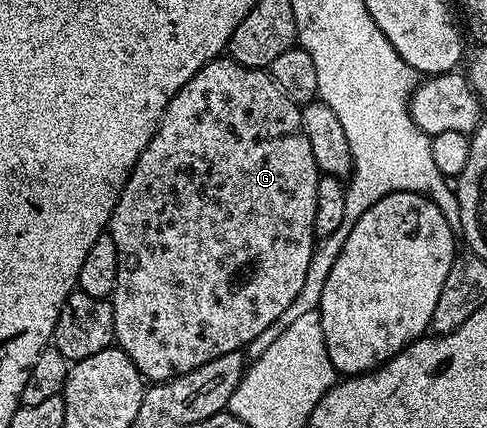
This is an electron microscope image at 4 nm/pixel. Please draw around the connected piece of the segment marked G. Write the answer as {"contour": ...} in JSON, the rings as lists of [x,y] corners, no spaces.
{"contour":[[[219,56],[215,58],[214,61],[209,62],[207,66],[202,66],[200,72],[196,72],[196,76],[192,76],[192,80],[188,80],[188,84],[184,84],[184,88],[180,88],[180,92],[176,92],[176,96],[172,96],[168,108],[162,113],[161,120],[158,121],[158,130],[152,136],[148,148],[144,148],[140,160],[136,160],[134,170],[130,173],[128,180],[124,184],[122,195],[116,204],[116,208],[112,212],[110,225],[108,227],[108,232],[112,236],[112,240],[118,249],[118,275],[116,276],[116,288],[112,295],[116,345],[119,350],[123,350],[123,352],[130,357],[132,364],[136,364],[136,368],[141,372],[143,379],[149,380],[154,384],[169,382],[171,378],[179,378],[180,375],[192,372],[196,368],[200,368],[204,364],[208,364],[228,352],[236,352],[237,350],[246,348],[249,342],[256,341],[257,338],[301,296],[302,289],[306,286],[306,277],[310,274],[310,261],[314,258],[314,242],[316,243],[316,235],[314,233],[314,221],[316,220],[316,184],[318,183],[319,177],[320,171],[316,160],[312,156],[312,144],[308,144],[308,136],[304,136],[304,124],[302,123],[302,112],[299,103],[293,102],[293,100],[276,85],[273,78],[270,77],[265,69],[253,70],[250,66],[241,66],[239,62],[234,61],[234,59],[229,56]]]}

